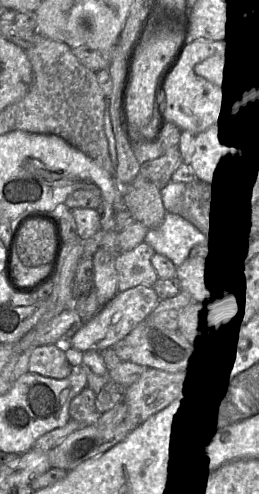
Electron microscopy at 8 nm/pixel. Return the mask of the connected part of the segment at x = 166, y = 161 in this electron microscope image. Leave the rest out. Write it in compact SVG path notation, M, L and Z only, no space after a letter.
M173 147L160 157L142 163L139 175L162 189L171 181L171 176L183 162L178 147Z

